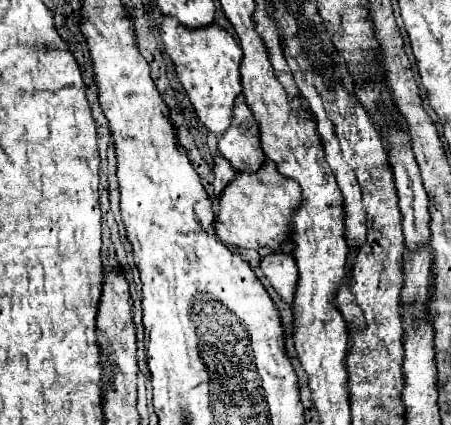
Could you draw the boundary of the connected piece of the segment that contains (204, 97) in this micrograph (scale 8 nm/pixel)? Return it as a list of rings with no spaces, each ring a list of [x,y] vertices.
[[[169,16],[163,18],[161,38],[199,120],[213,134],[221,136],[231,124],[233,102],[243,92],[239,74],[239,66],[243,60],[241,46],[227,30],[217,24],[211,24],[211,28],[199,28],[199,32],[187,32],[187,28],[183,28],[175,18]]]

